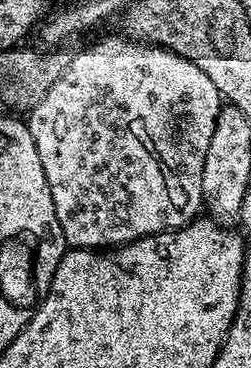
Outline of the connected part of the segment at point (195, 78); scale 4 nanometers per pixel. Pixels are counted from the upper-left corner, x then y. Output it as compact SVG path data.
M102 38L91 44L87 50L72 58L66 65L65 72L48 88L44 100L29 111L28 125L32 132L32 140L36 140L36 152L40 152L40 164L44 164L44 176L48 180L48 188L52 188L52 204L56 204L56 220L60 220L60 228L66 237L66 245L80 250L105 250L115 246L125 246L137 238L146 238L149 234L162 234L166 230L178 230L199 217L203 209L202 177L204 176L204 156L208 156L208 144L212 134L216 132L216 120L220 116L224 99L218 93L216 84L192 64L192 60L184 60L184 56L176 56L163 46L152 46L133 42L131 38Z

